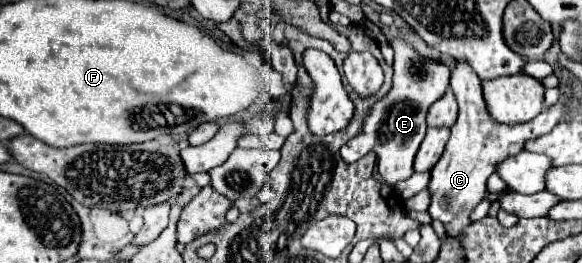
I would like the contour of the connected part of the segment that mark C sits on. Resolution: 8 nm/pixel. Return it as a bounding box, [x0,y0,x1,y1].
[429,61,563,239]

